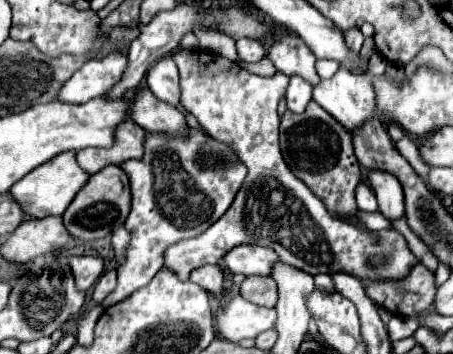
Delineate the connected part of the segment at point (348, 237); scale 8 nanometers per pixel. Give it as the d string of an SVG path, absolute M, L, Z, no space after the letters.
M178 50L172 58L180 70L182 106L186 112L200 122L208 136L226 144L248 168L234 202L216 224L192 240L180 240L166 248L164 266L170 268L178 280L188 280L190 272L200 266L218 264L222 256L238 244L272 248L286 264L310 274L346 272L364 280L400 280L418 264L400 232L384 230L366 234L334 220L322 204L322 198L314 196L314 192L288 170L280 154L280 118L276 110L290 78L282 72L276 72L272 78L250 74L222 54L206 50Z

